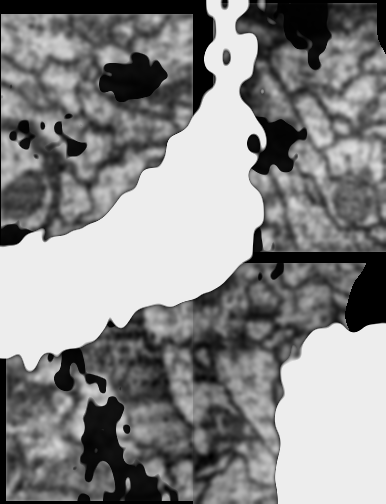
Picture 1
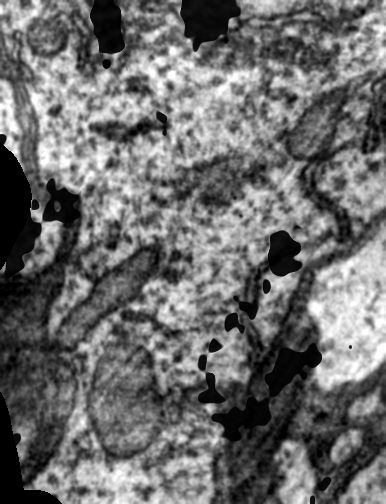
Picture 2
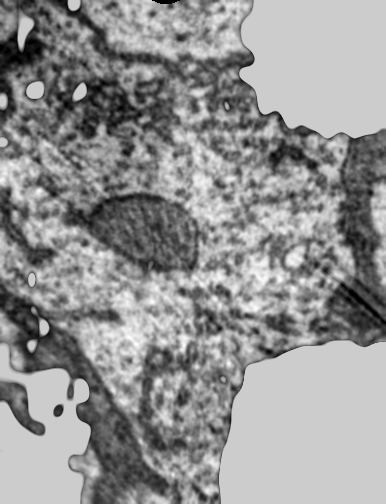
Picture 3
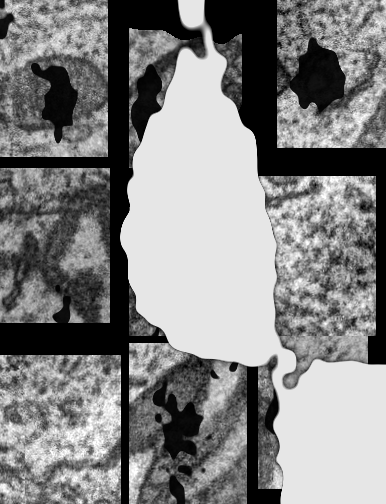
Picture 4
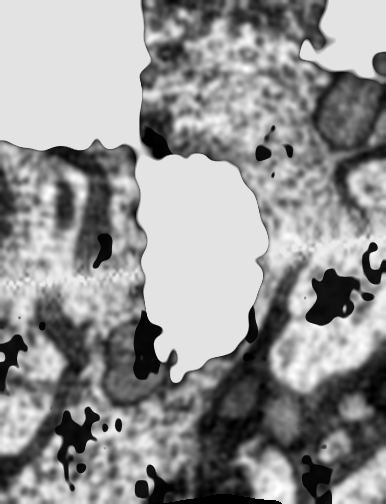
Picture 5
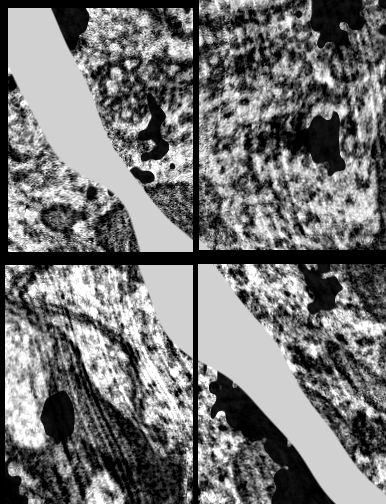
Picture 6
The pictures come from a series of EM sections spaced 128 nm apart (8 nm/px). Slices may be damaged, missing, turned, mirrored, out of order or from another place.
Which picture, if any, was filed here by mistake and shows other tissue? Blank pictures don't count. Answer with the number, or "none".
1

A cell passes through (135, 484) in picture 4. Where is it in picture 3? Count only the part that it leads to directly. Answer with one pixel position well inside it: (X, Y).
(80, 465)

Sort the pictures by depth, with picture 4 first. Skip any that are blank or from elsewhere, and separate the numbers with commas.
4, 3, 6, 2, 5

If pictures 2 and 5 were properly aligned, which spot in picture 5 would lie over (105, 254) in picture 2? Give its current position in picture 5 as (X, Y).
(132, 243)

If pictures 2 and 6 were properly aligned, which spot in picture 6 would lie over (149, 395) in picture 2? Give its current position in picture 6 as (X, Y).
(234, 445)

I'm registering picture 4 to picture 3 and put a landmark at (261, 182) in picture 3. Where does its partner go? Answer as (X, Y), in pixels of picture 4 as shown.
(323, 215)

